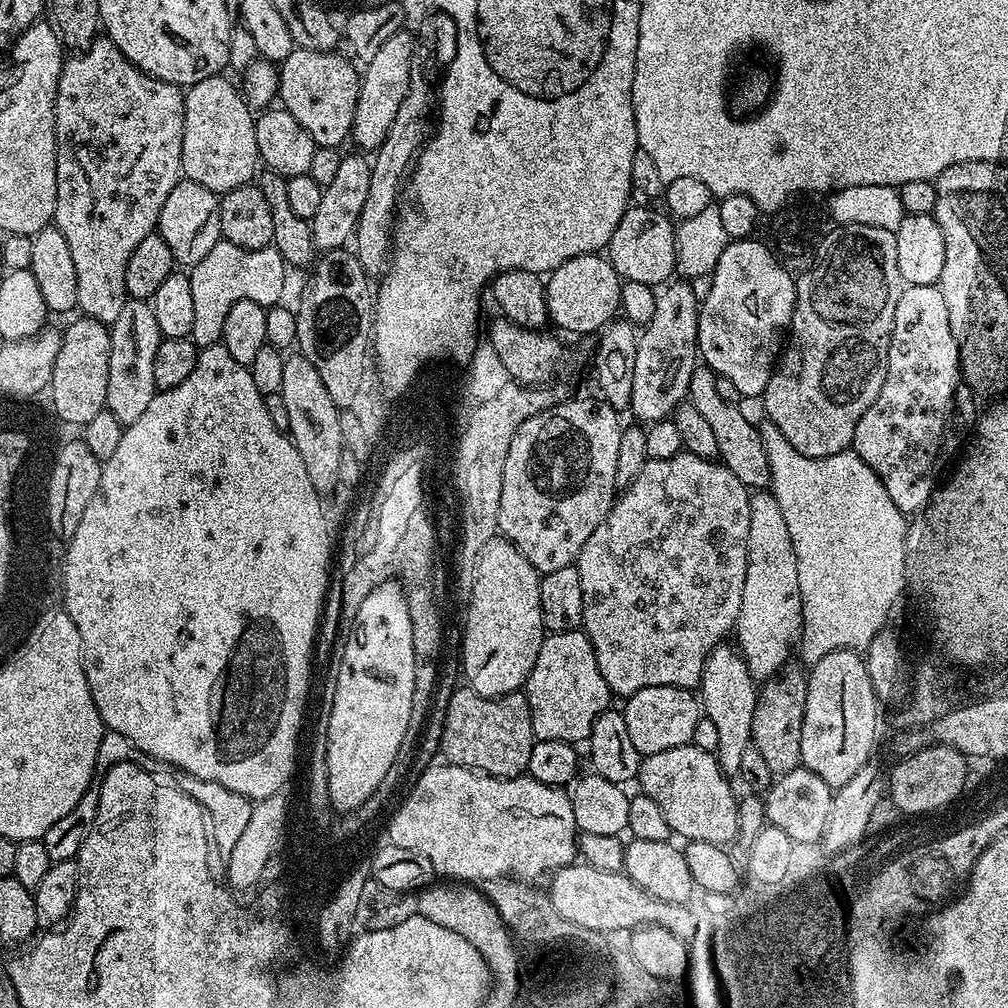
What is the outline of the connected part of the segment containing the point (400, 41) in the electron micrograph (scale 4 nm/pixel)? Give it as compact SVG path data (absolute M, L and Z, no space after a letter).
M401 34L390 38L378 49L374 58L367 61L361 75L359 101L355 106L354 122L352 123L351 141L362 152L375 152L383 144L394 117L409 90L411 58L414 42Z

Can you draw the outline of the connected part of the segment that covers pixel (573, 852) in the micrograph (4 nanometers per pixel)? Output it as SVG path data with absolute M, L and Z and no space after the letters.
M439 762L433 768L428 768L416 780L416 785L412 788L412 793L404 800L404 805L392 816L392 821L388 824L387 843L414 850L426 858L430 858L430 866L433 873L440 878L451 878L456 882L479 882L490 878L502 878L507 876L525 882L536 882L539 876L547 877L549 874L557 872L559 868L564 868L567 864L573 863L578 856L578 829L574 822L574 806L571 795L564 788L546 786L538 782L530 775L509 776L501 778L498 776L487 776L485 772L473 772L471 768L463 768L457 764Z

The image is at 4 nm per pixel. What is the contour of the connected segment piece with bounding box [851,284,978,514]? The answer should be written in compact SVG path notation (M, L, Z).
M934 284L905 286L898 298L898 307L894 309L886 382L882 382L882 390L875 402L868 407L866 414L858 418L851 446L851 451L857 452L862 462L866 462L866 466L870 466L874 474L878 474L882 486L886 486L886 494L890 494L898 510L905 514L919 514L931 502L941 483L940 475L949 471L950 465L961 455L973 431L978 419L976 403L978 400L972 387L960 373L958 342L954 342L954 334L950 330L950 313L946 310L946 298L942 298L942 290Z

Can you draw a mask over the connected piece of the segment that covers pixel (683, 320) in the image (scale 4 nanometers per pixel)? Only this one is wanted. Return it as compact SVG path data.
M676 278L657 291L654 318L643 325L635 355L634 388L631 414L640 422L667 420L679 404L688 400L690 378L698 367L698 318L700 300L698 292L687 279Z

